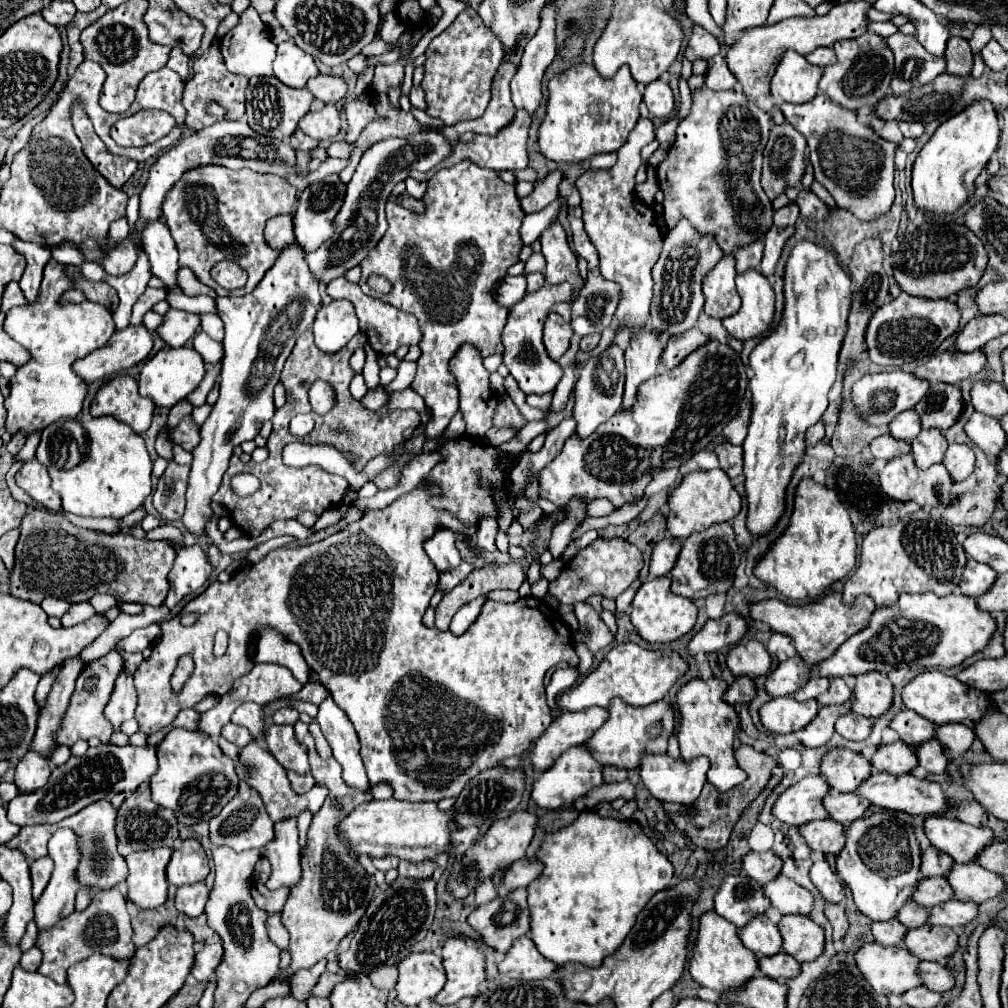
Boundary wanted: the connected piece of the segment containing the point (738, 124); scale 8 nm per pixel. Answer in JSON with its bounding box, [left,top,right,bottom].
[656,88,772,254]

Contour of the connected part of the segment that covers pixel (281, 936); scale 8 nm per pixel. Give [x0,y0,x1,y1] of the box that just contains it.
[266,916,288,950]

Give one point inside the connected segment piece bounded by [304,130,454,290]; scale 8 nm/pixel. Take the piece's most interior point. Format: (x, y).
(360, 223)

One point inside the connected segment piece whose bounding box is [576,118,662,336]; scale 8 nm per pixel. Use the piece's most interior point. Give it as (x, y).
(624, 230)

